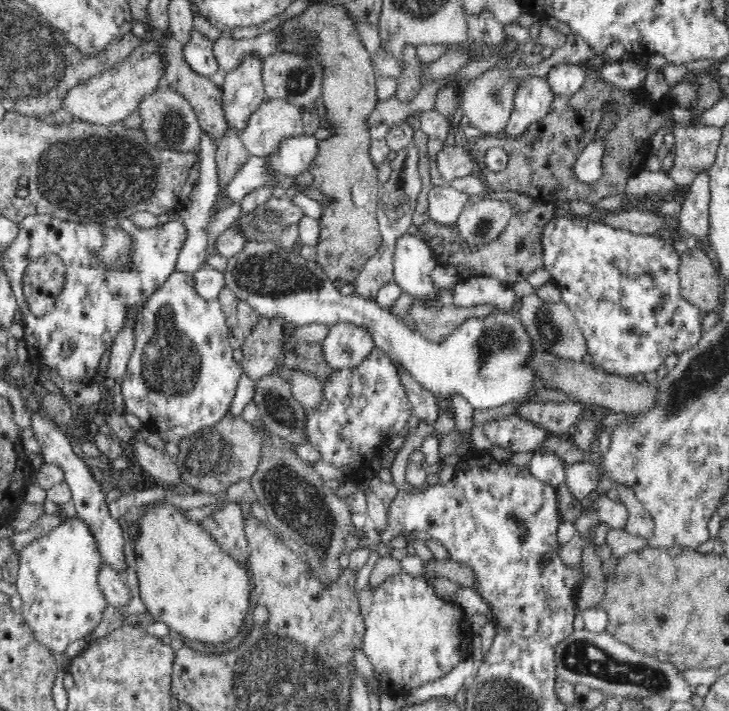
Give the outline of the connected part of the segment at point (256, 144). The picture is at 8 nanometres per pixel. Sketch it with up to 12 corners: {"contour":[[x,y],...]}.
{"contour":[[266,99],[239,136],[265,158],[282,138],[304,135],[300,106]]}

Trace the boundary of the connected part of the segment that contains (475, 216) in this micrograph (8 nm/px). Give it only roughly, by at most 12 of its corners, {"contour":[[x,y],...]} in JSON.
{"contour":[[511,201],[464,205],[456,225],[466,243],[485,246],[504,232]]}

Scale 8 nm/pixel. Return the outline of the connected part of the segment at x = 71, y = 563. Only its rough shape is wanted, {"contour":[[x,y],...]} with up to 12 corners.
{"contour":[[66,517],[19,553],[22,618],[64,655],[109,605],[98,541]]}

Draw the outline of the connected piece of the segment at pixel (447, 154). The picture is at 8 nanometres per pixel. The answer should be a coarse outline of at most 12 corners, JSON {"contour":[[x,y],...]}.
{"contour":[[451,140],[436,154],[448,183],[475,174],[467,147]]}

